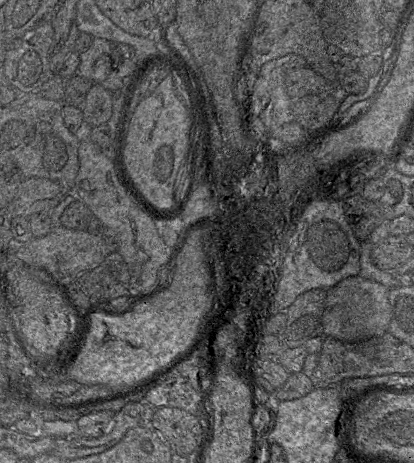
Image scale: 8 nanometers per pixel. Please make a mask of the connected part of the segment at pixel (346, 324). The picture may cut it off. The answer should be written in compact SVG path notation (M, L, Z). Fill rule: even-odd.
M359 275L343 279L326 291L323 335L343 342L356 342L388 332L392 317L388 293L386 286Z

